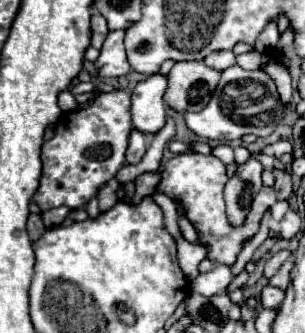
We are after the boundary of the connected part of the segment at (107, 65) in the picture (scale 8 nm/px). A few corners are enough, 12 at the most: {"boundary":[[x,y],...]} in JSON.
{"boundary":[[125,30],[109,32],[95,62],[99,76],[131,72],[125,56]]}

